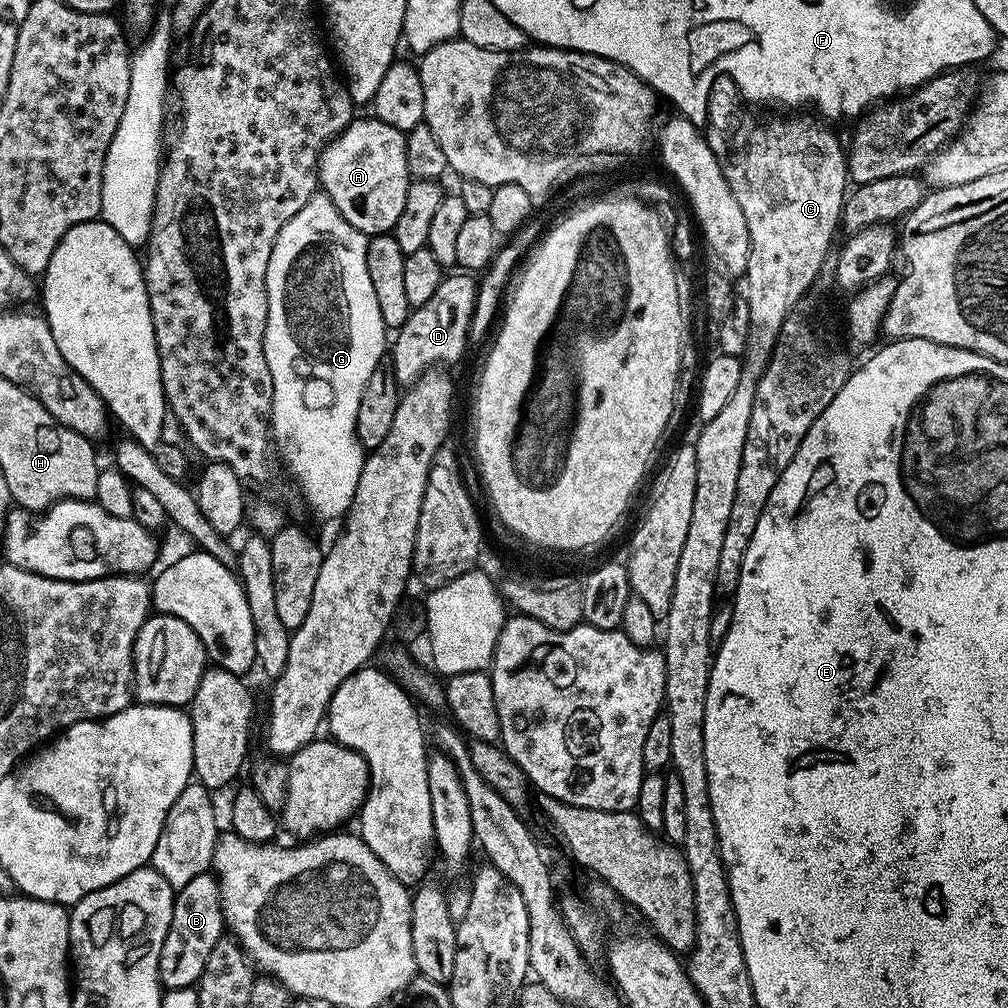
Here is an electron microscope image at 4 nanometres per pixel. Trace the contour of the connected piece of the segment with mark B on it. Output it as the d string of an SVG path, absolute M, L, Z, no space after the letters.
M211 871L202 872L175 893L170 930L166 934L166 942L162 942L160 955L161 985L165 989L199 985L202 970L206 970L206 958L210 958L210 950L214 950L225 932L224 911L220 905L220 882Z

